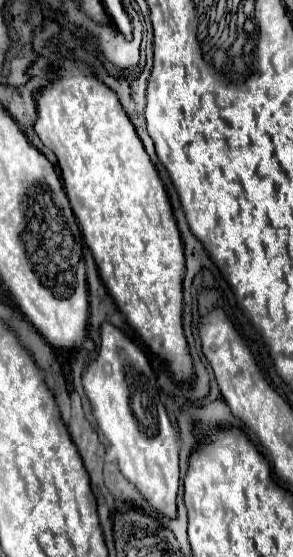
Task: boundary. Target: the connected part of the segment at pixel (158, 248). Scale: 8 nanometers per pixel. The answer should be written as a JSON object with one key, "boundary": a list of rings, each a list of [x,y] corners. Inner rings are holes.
{"boundary":[[[58,60],[56,70],[58,78],[36,94],[36,134],[58,158],[64,190],[82,228],[84,240],[94,254],[102,282],[116,306],[146,346],[172,370],[174,380],[188,380],[192,376],[192,358],[182,330],[184,248],[162,180],[116,92],[100,82],[84,62]]]}

